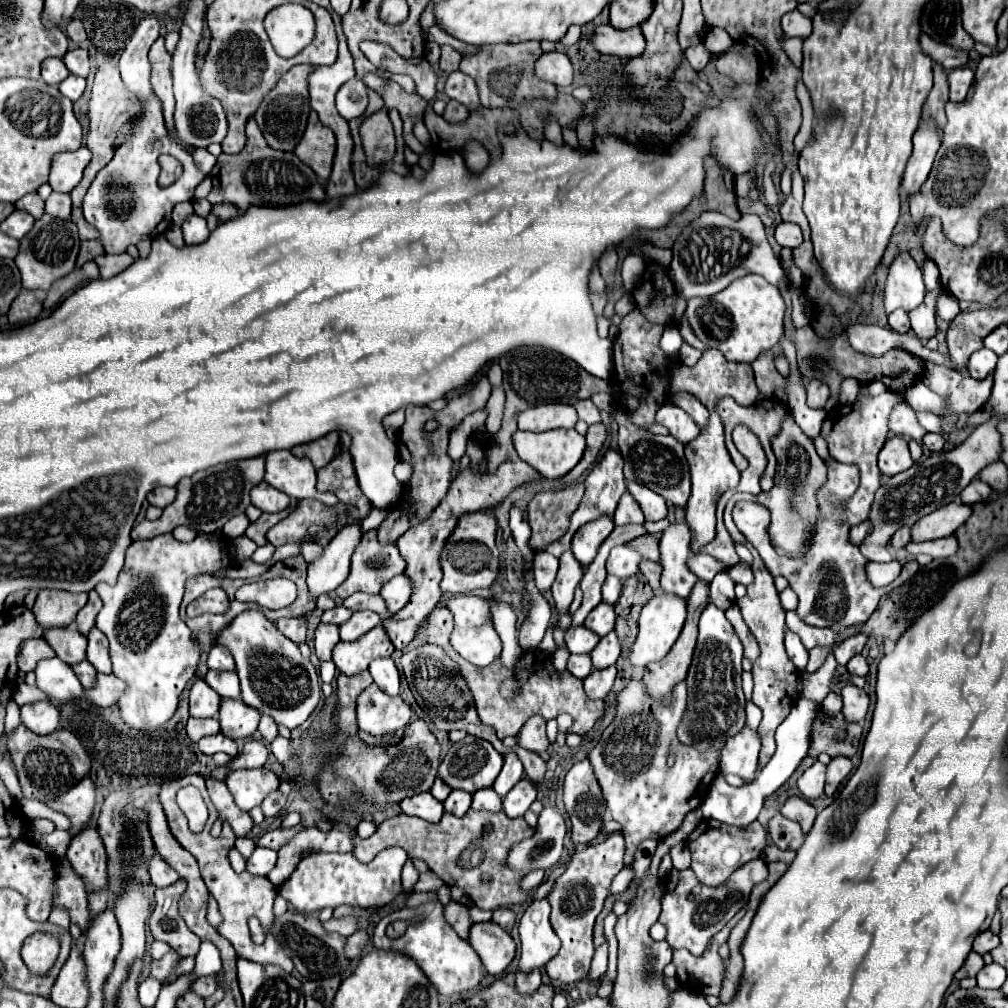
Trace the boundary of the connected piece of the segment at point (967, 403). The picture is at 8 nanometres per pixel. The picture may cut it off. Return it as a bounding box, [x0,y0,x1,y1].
[920,361,992,417]

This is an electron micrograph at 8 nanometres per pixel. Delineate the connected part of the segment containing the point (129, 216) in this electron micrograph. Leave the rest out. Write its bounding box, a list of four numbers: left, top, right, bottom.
[84,15,206,253]

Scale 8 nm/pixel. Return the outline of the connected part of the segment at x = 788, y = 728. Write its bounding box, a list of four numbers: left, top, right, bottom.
[700,699,820,827]

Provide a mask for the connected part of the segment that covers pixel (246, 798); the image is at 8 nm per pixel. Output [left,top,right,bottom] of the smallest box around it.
[224,767,280,811]

